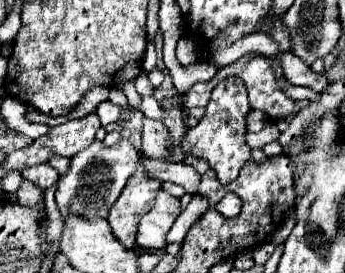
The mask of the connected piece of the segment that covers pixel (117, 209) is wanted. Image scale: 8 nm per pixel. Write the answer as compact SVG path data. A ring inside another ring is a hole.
M137 166L135 174L129 178L125 188L133 188L133 192L131 190L121 192L117 202L111 206L107 220L111 224L115 238L123 246L135 248L135 232L137 232L139 216L153 206L155 192L161 188L161 182L149 178L145 174L145 168Z

